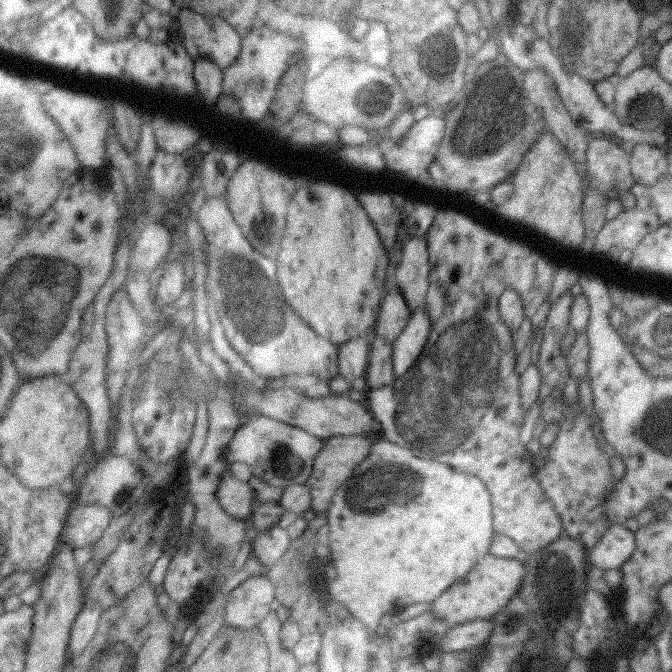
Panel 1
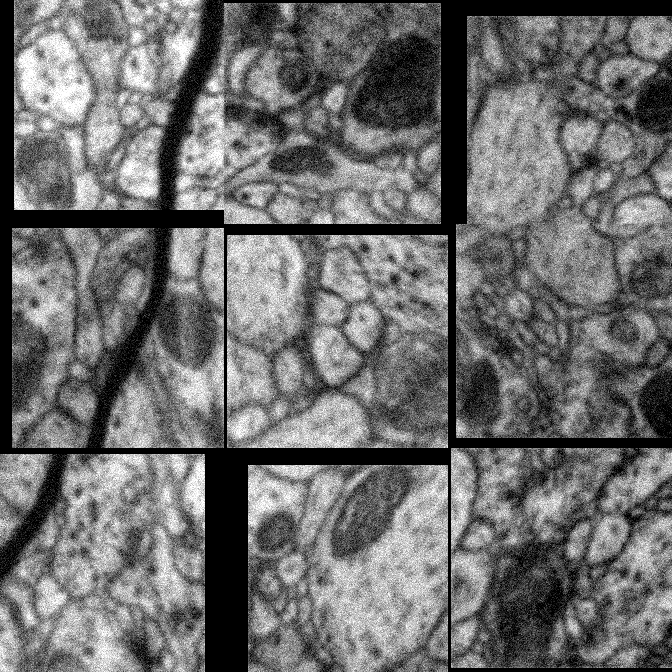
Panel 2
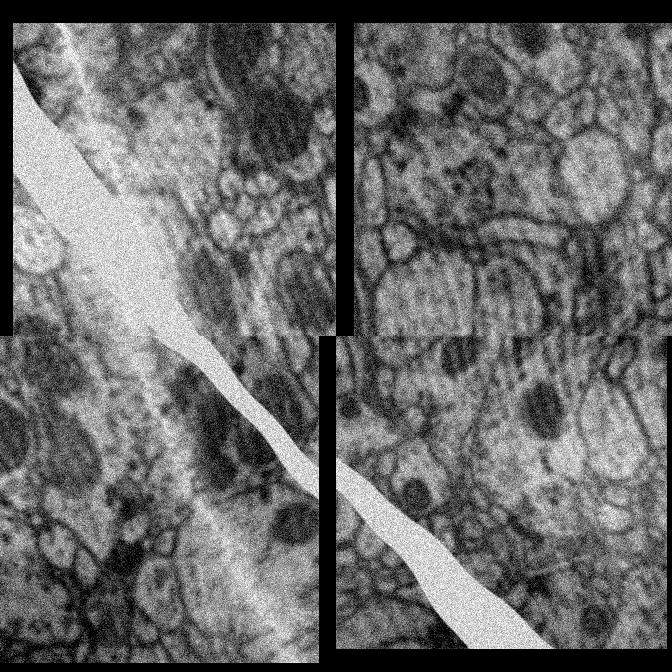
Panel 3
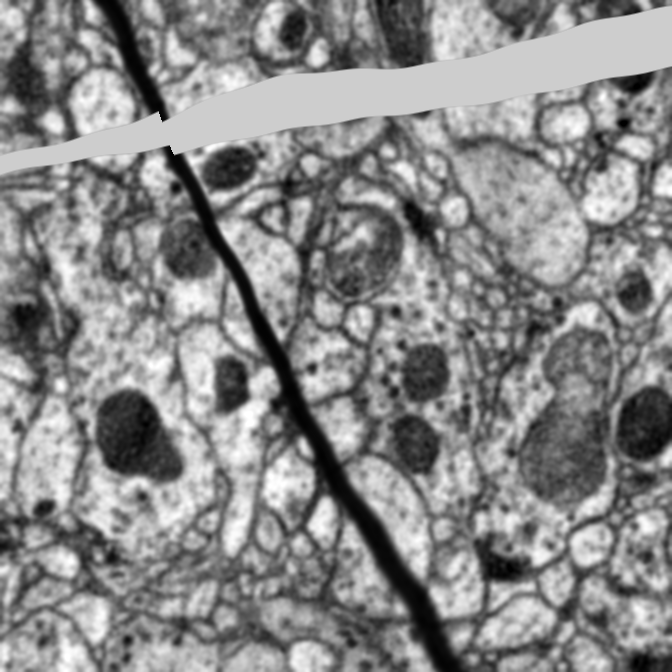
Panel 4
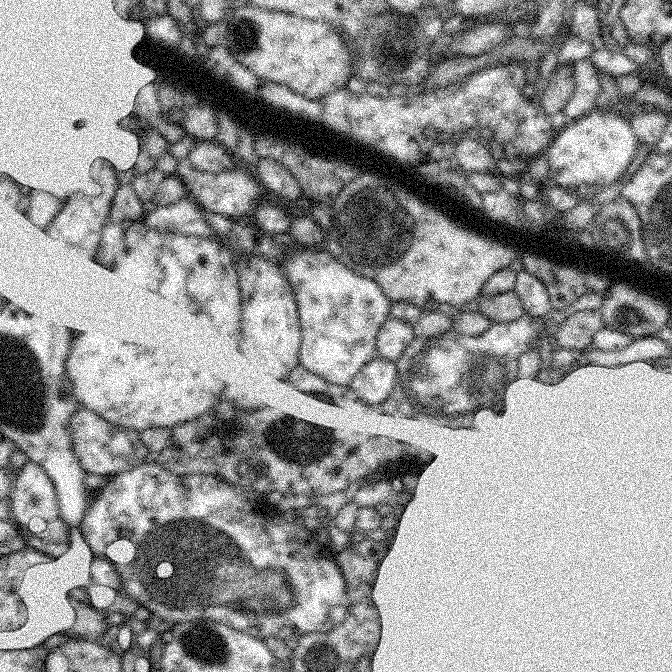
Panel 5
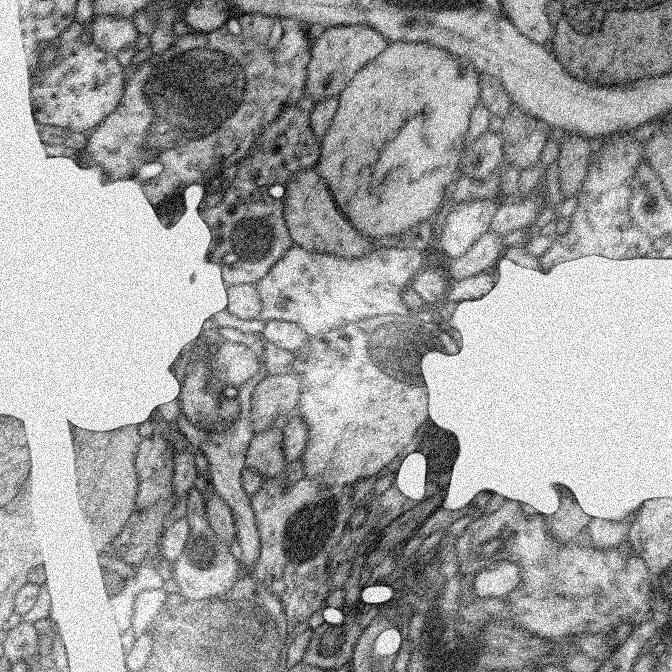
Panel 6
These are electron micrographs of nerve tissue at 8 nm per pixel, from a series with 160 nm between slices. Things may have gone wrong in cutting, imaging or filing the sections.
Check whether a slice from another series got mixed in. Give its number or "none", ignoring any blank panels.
none

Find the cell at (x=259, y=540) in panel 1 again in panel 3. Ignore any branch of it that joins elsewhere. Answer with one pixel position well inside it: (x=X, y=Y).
(x=444, y=535)

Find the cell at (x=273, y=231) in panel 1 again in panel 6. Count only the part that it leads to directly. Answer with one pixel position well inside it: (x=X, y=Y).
(x=449, y=440)

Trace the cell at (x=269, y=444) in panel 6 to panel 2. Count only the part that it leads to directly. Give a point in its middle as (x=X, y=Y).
(x=286, y=210)

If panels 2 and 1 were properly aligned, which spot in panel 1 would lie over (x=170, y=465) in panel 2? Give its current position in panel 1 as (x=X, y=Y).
(x=237, y=420)

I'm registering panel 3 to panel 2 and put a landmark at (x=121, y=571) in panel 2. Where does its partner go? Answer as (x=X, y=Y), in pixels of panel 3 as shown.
(x=525, y=537)

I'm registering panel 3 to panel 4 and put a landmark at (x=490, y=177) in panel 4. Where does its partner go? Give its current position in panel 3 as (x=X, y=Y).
(x=185, y=202)

